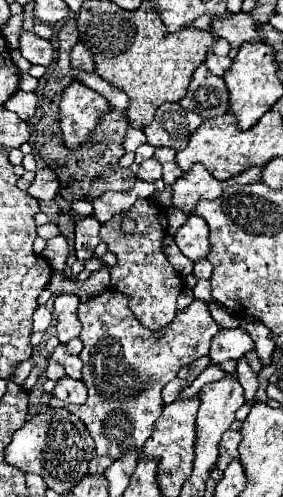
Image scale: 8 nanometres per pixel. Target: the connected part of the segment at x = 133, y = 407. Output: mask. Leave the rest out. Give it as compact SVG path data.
M106 289L88 303L78 305L78 319L82 323L80 341L84 343L80 353L84 361L82 381L88 387L88 401L84 405L70 405L68 411L88 427L98 455L118 459L136 443L134 433L152 435L154 423L164 407L160 395L164 385L184 365L208 353L218 325L210 317L206 303L196 299L190 307L176 313L176 319L162 337L156 337L156 333L144 329L134 313L128 311L128 297L114 289Z

